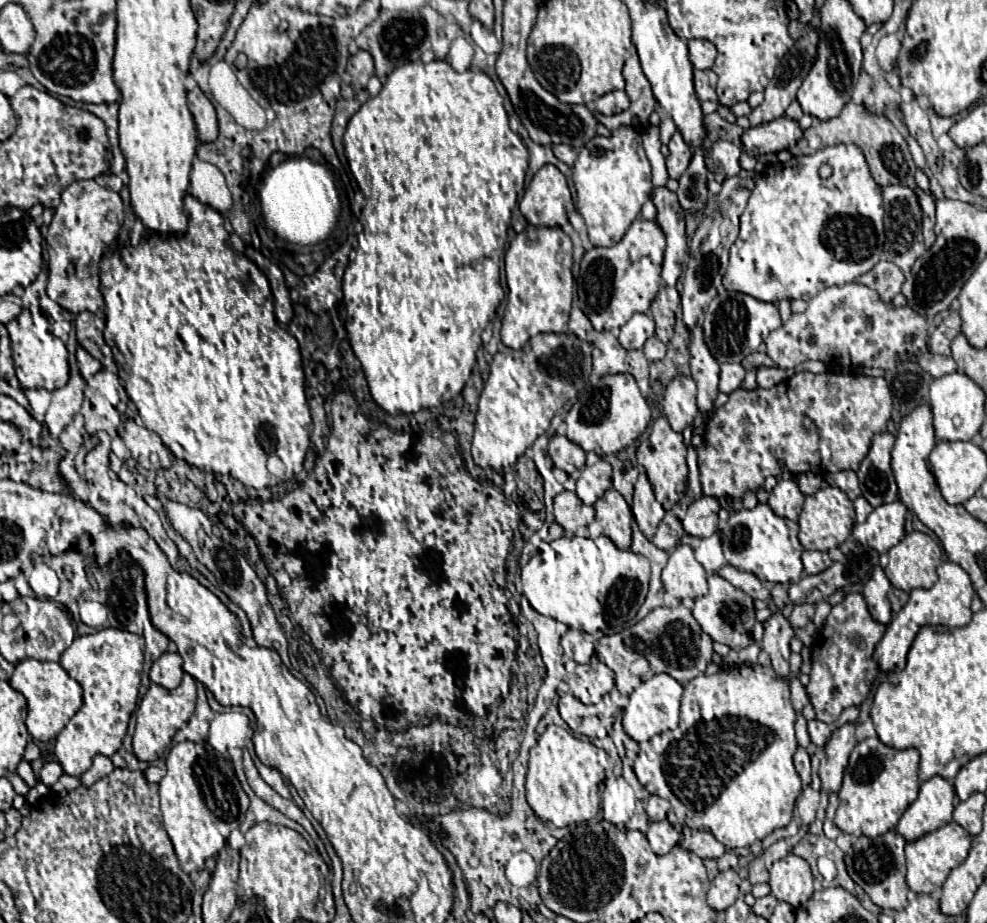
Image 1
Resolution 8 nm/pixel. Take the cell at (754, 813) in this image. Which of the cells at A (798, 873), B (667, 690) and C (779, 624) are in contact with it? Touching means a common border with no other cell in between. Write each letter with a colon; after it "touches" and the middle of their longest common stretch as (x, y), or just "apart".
A: apart
B: touches (666, 740)
C: touches (778, 675)

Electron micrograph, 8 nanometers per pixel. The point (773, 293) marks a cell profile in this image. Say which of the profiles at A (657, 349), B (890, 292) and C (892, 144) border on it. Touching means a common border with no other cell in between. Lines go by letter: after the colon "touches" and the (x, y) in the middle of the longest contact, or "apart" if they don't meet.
A: apart
B: touches (869, 269)
C: touches (846, 143)

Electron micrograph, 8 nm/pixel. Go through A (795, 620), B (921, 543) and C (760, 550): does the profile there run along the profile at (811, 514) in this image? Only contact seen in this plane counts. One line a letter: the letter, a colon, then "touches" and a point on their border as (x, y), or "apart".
A: apart
B: apart
C: touches (798, 536)

